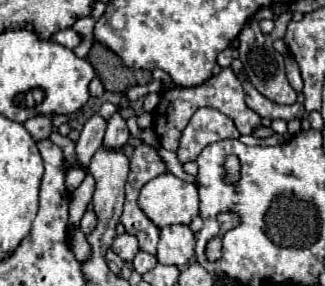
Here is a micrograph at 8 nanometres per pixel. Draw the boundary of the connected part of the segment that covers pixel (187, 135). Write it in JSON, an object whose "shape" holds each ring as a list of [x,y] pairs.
{"shape":[[[209,106],[199,108],[187,128],[183,130],[177,158],[181,164],[197,160],[201,150],[213,142],[227,140],[227,138],[239,138],[241,134],[237,132],[233,120],[219,110],[213,110]]]}

